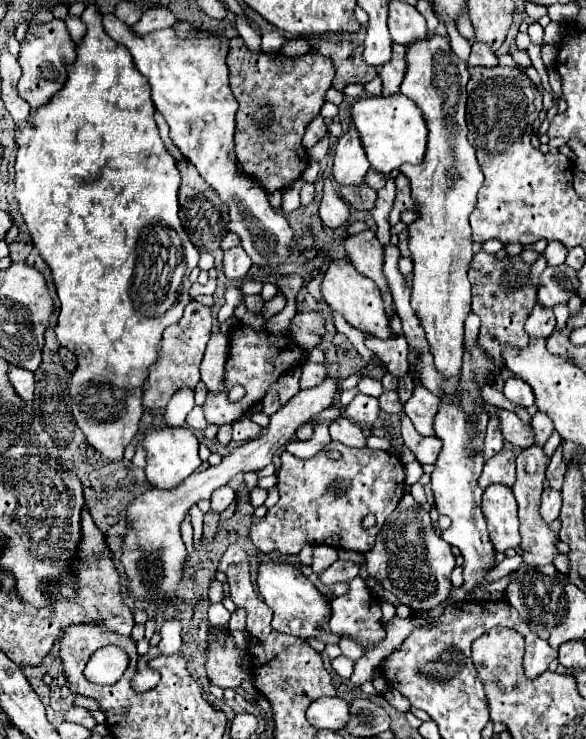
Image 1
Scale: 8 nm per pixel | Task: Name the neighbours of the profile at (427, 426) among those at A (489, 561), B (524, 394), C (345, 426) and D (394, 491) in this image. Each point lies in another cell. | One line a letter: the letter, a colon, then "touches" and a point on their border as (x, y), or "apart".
A: touches (434, 417)
B: apart
C: apart
D: apart

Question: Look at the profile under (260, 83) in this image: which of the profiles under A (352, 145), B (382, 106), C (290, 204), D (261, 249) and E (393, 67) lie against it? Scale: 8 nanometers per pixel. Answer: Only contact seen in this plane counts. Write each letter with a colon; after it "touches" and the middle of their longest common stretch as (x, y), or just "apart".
A: apart
B: apart
C: touches (292, 184)
D: touches (235, 125)
E: apart

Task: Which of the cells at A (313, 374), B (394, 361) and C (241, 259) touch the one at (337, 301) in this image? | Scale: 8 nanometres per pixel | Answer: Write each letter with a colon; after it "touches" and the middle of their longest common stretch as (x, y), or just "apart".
A: apart
B: touches (378, 337)
C: apart

